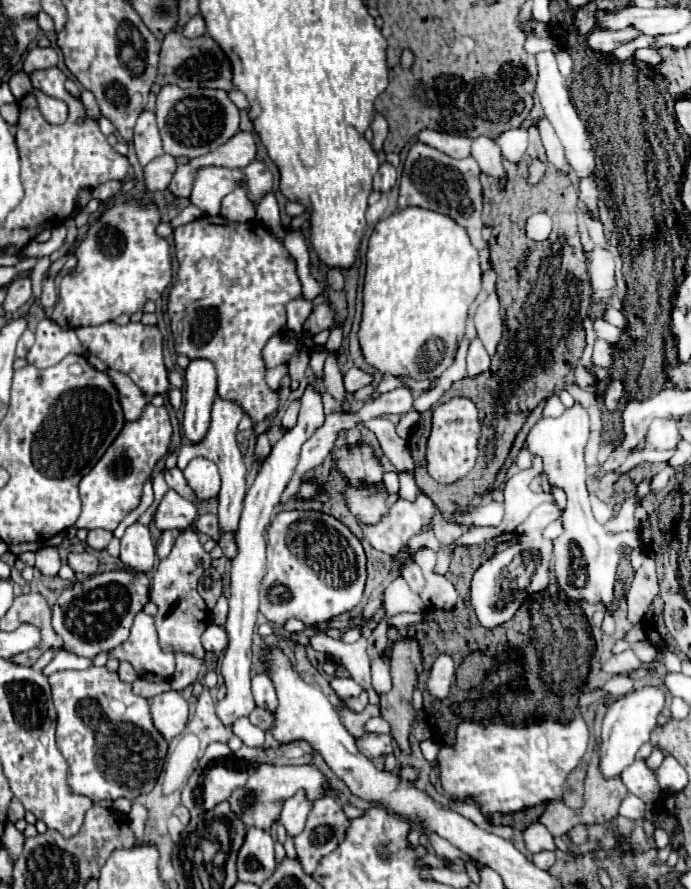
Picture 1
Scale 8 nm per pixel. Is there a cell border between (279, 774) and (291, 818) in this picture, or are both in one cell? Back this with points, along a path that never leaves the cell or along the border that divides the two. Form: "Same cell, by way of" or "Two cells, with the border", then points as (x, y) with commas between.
Two cells, with the border (279, 818), (284, 801), (293, 797), (297, 790), (304, 789), (308, 799), (313, 802)

